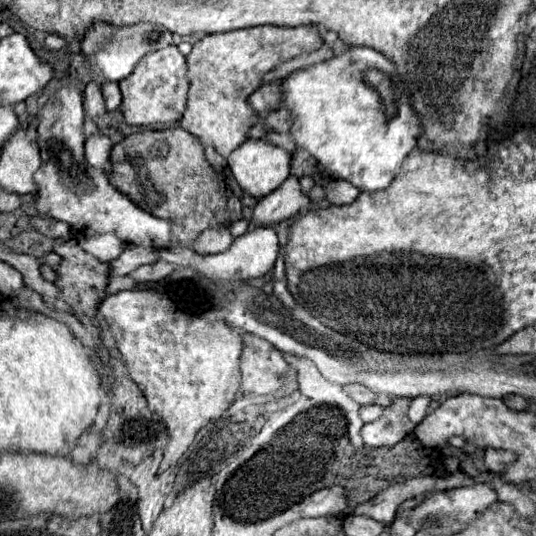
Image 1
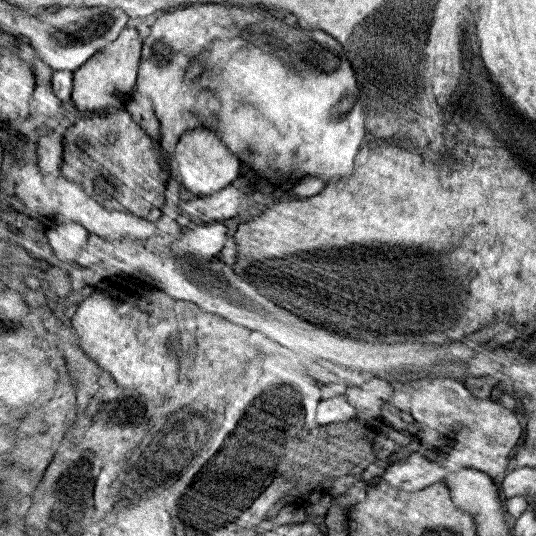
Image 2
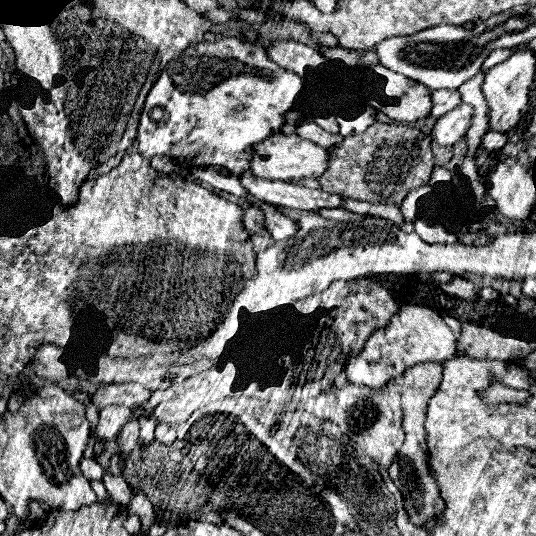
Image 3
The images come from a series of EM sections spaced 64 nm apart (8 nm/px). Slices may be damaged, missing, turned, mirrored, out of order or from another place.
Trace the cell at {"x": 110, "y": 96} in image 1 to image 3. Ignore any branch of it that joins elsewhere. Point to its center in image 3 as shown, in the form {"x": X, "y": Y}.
{"x": 445, "y": 102}

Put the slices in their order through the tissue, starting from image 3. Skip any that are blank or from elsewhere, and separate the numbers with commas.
3, 2, 1

